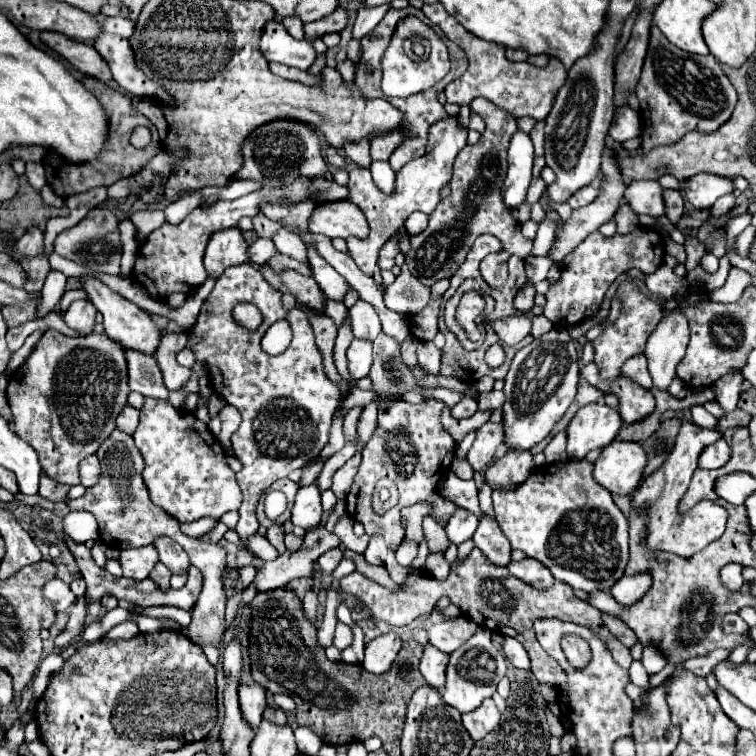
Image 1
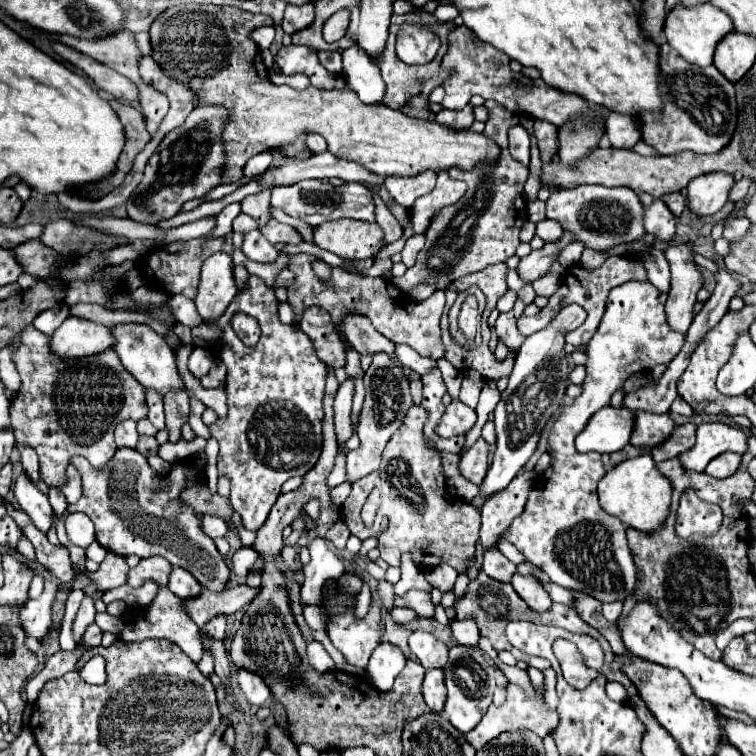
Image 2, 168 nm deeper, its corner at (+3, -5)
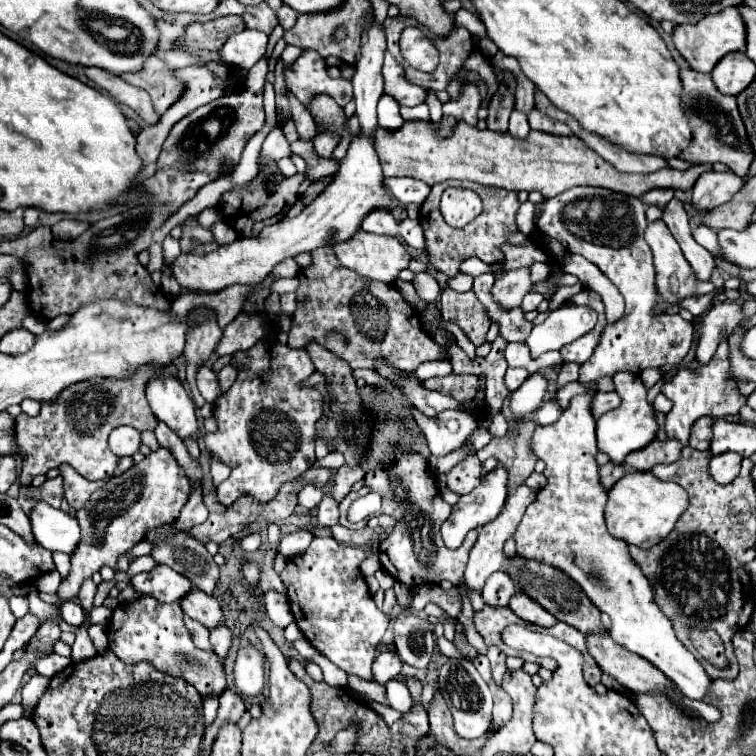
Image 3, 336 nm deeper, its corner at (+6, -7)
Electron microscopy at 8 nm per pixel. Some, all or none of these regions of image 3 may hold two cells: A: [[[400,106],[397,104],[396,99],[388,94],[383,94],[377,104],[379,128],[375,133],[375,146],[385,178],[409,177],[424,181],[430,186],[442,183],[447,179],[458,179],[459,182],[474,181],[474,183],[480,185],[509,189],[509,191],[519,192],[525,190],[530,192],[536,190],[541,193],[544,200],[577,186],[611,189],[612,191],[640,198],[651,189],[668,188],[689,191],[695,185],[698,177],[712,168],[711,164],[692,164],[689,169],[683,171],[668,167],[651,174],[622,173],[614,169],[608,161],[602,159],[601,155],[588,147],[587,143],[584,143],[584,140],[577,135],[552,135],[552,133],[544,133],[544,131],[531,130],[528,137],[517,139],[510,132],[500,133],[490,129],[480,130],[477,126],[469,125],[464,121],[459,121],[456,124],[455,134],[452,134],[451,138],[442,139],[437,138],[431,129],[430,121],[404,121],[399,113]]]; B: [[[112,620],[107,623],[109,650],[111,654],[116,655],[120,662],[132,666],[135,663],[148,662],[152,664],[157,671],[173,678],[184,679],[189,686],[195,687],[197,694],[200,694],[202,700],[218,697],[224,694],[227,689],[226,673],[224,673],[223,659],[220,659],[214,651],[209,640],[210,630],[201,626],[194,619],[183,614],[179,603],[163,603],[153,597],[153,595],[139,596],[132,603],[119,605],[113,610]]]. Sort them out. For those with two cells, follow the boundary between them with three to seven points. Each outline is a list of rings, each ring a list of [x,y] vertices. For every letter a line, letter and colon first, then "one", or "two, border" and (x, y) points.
A: two, border (405, 121), (396, 130), (388, 131), (382, 127), (379, 128)
B: two, border (183, 614), (183, 625), (192, 641), (202, 649), (211, 650)

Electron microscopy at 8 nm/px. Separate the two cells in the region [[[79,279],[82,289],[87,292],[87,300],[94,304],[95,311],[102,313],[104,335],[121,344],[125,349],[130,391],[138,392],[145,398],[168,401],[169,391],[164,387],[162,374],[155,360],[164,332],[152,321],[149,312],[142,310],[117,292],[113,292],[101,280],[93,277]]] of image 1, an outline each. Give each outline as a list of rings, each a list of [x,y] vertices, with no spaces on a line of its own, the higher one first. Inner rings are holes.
[[[81,277],[79,279],[82,283],[82,289],[87,292],[87,300],[94,304],[95,311],[102,313],[104,335],[117,344],[121,344],[125,350],[134,350],[146,356],[155,357],[164,332],[152,321],[150,313],[123,298],[117,292],[113,292],[101,280],[93,277]]]
[[[125,350],[125,353],[130,391],[138,392],[145,398],[168,401],[169,391],[164,387],[155,357],[134,350]]]

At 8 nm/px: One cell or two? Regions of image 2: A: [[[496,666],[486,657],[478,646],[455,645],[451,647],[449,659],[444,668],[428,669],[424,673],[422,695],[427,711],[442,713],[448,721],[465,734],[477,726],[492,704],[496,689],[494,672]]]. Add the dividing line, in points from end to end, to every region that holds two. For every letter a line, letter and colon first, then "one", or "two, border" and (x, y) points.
A: two, border (443, 668), (443, 682), (447, 694), (442, 706), (442, 712)

